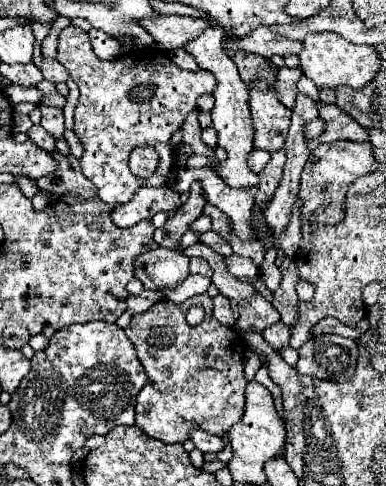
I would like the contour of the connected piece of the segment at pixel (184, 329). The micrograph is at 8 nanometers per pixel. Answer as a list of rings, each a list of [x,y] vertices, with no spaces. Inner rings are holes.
[[[207,293],[195,295],[181,305],[159,301],[149,311],[133,315],[131,323],[125,327],[125,333],[147,371],[147,385],[137,395],[135,425],[153,439],[183,443],[189,439],[193,427],[223,435],[243,415],[247,387],[243,359],[247,349],[243,337],[231,327],[221,325],[211,315],[211,309],[213,301]],[[191,305],[203,305],[207,313],[205,321],[197,327],[191,327],[185,321],[185,311]]]

